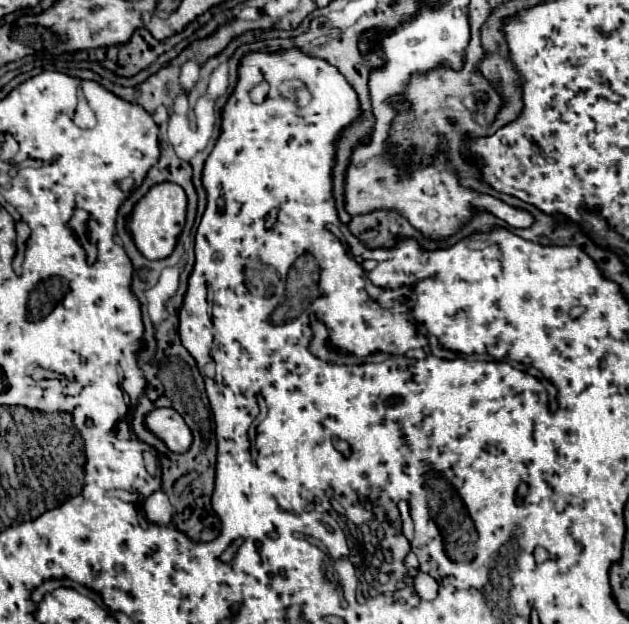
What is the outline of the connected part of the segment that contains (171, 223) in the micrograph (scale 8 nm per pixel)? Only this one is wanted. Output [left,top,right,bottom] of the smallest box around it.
[127,182,187,260]

